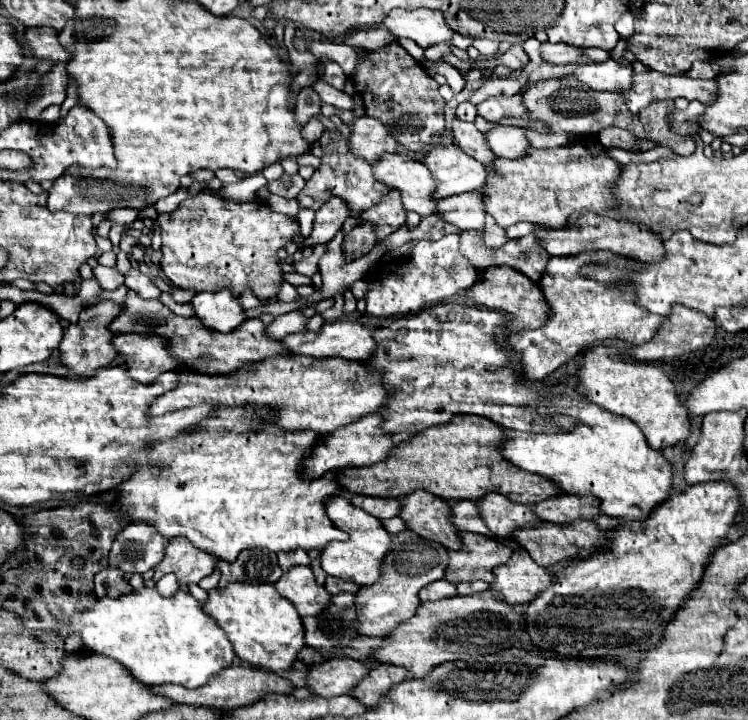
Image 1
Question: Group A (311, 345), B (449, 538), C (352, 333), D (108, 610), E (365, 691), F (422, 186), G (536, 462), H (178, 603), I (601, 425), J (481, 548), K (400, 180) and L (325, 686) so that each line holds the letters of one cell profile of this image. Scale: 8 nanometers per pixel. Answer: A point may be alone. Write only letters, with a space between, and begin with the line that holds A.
A C
B
D H
E
F K
G I
J
L

